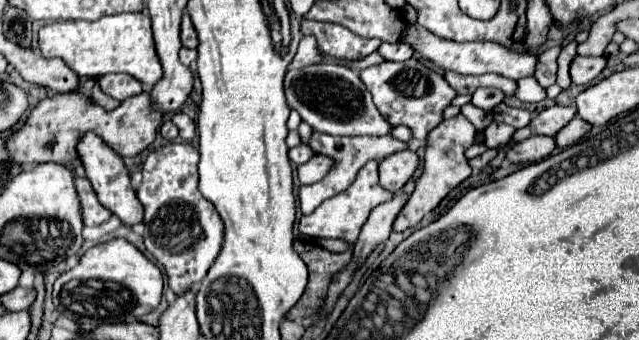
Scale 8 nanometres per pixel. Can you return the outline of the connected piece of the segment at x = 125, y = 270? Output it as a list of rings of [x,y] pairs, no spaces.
[[[111,239],[107,243],[95,245],[93,249],[85,251],[83,257],[79,259],[79,263],[65,271],[61,277],[69,279],[99,279],[99,281],[115,281],[121,287],[125,287],[131,297],[133,297],[133,307],[131,307],[131,315],[137,319],[149,311],[153,311],[159,301],[161,301],[161,293],[163,293],[163,275],[159,271],[157,265],[153,265],[135,245],[131,245],[125,239]]]

